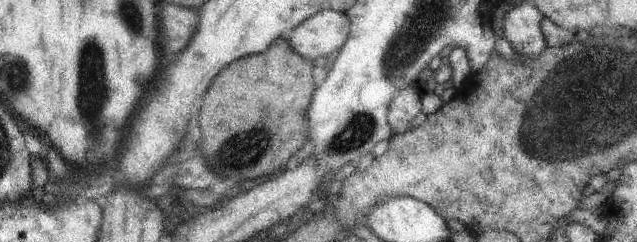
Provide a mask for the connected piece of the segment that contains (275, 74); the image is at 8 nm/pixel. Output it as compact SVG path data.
M281 36L273 40L265 52L253 53L251 56L229 62L229 66L225 66L213 78L197 114L197 128L201 132L197 150L201 152L205 166L219 176L222 190L233 190L243 182L251 184L249 180L255 178L260 181L267 176L274 176L284 170L285 162L306 144L305 110L316 87L311 72L313 67L311 61L293 52L293 48Z

